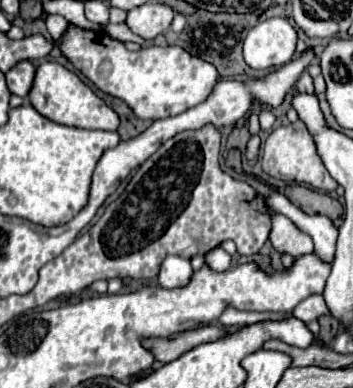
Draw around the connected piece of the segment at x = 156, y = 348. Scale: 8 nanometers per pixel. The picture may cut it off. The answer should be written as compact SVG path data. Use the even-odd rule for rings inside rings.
M206 325L206 327L198 327L186 333L178 333L178 335L170 335L170 337L162 337L162 339L142 339L142 347L154 355L154 361L158 363L170 363L174 359L178 359L182 353L202 345L202 343L212 343L218 341L222 337L226 337L228 331L224 331L218 325Z

